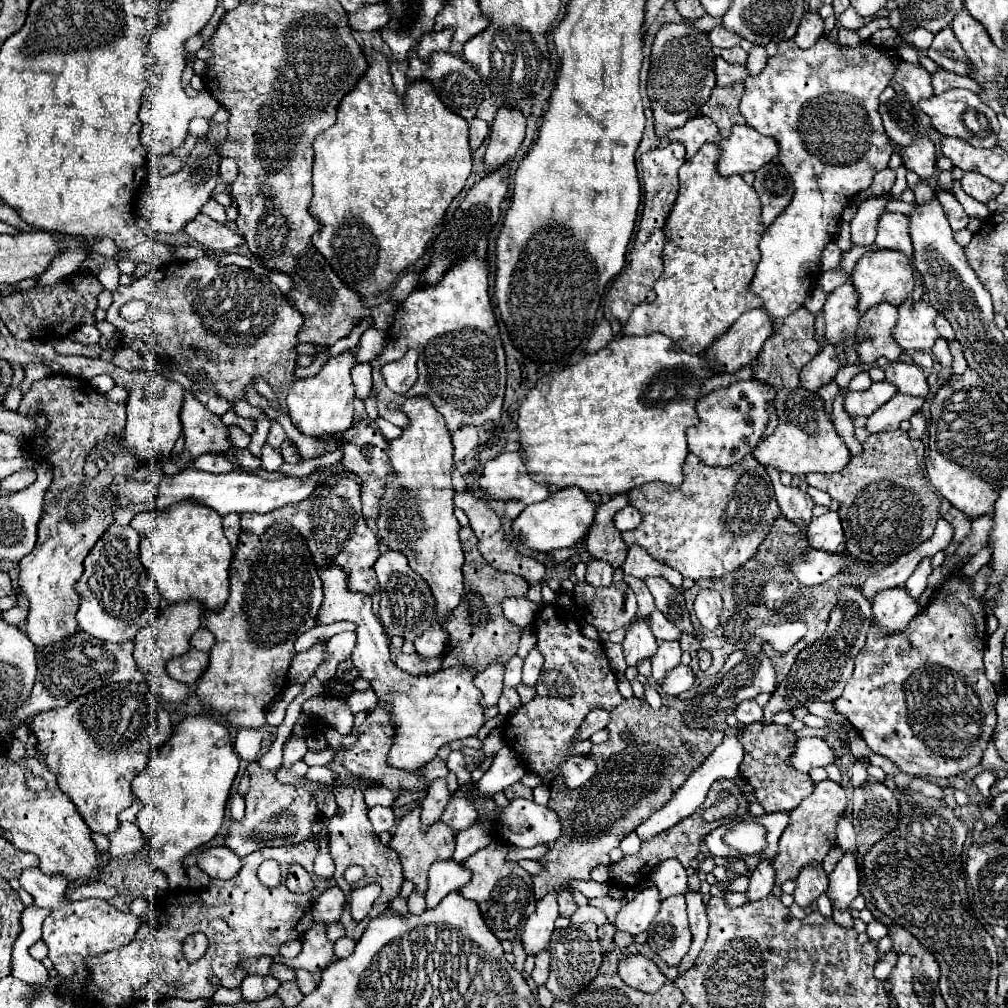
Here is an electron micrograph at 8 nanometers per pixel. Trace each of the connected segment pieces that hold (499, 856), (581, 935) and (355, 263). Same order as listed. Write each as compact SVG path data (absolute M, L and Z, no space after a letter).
M491 842L489 846L475 852L471 858L467 858L463 866L471 870L473 876L471 876L471 882L459 890L463 898L471 898L473 902L477 902L487 928L501 942L503 940L513 942L521 934L527 918L535 912L535 904L537 904L535 894L533 894L531 874L527 874L515 862L507 862L505 860L507 850L509 846L505 842Z
M569 924L563 930L555 930L551 944L551 968L549 968L549 980L547 980L547 990L555 996L555 1000L567 1002L579 990L585 990L589 982L595 978L601 966L601 952L599 952L599 940L597 940L597 926L595 924Z
M379 50L371 52L371 56L369 56L369 68L359 78L355 88L349 94L345 94L343 100L339 102L335 126L331 126L327 132L319 134L319 138L315 138L315 142L313 142L313 150L315 150L315 160L313 160L313 200L309 204L309 214L321 224L319 232L313 234L313 246L329 260L329 264L333 266L337 276L353 292L363 294L363 296L377 296L377 294L387 290L397 280L399 272L407 270L413 262L417 262L421 258L421 254L425 252L425 246L433 238L435 226L441 222L441 218L445 216L445 210L449 208L451 200L463 190L465 180L471 174L471 148L469 148L469 138L467 136L469 136L467 120L457 116L457 114L453 114L439 100L439 96L435 94L431 82L427 82L427 80L423 80L423 82L409 82L405 96L399 96L395 92L393 82L391 82L391 72L389 72L389 60L387 60L387 56L383 52L379 52Z

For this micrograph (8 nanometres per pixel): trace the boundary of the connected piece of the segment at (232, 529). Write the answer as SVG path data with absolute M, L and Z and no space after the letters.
M225 514L223 516L223 528L225 528L225 536L229 538L229 544L231 546L237 546L237 538L239 538L239 532L241 532L241 526L239 526L239 514Z

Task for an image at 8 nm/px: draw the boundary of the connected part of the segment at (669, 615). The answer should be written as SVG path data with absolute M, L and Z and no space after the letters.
M653 576L653 578L645 578L647 588L651 590L653 598L655 598L655 606L659 612L663 612L663 616L679 630L679 632L687 632L693 634L697 640L703 640L703 634L695 634L687 606L685 606L685 598L663 578Z

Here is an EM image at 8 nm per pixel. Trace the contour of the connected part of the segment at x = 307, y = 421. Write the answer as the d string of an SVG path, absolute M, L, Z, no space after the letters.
M347 350L339 356L329 356L325 366L311 376L311 378L299 378L291 384L289 394L287 394L287 410L289 416L299 432L305 436L321 436L321 434L333 434L333 432L343 432L351 428L353 424L353 400L355 400L355 390L351 382L351 368L357 364L355 350Z

